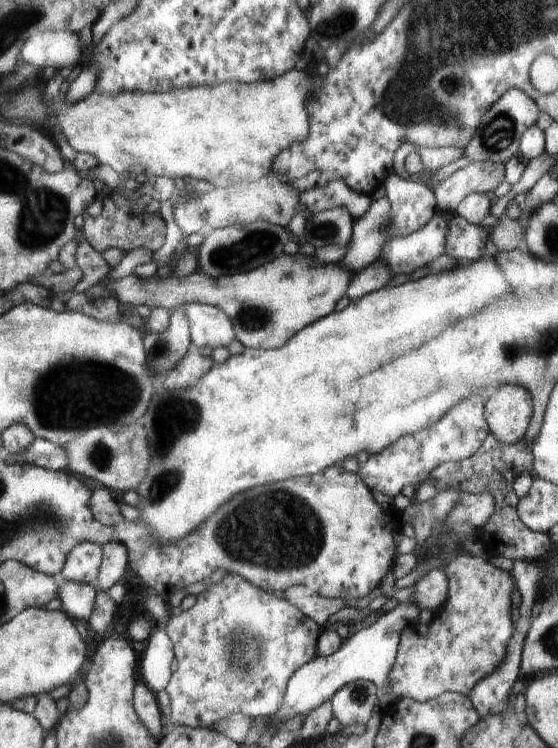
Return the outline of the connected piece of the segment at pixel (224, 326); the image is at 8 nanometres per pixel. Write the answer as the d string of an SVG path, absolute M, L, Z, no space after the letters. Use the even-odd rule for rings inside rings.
M188 303L182 308L190 321L191 342L200 349L227 348L236 339L233 321L222 309L204 303Z

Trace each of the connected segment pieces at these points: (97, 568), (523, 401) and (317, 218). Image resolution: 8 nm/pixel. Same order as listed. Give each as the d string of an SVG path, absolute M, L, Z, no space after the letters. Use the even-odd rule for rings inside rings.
M82 543L69 556L61 580L92 583L97 587L104 559L105 548L100 543Z
M500 386L484 401L490 433L507 445L525 439L533 418L533 397L527 388Z
M339 206L315 213L308 212L306 218L303 235L307 243L317 248L346 245L352 238L355 220L346 207Z

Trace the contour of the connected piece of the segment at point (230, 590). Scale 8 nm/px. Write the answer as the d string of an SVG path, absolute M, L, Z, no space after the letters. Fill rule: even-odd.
M226 574L220 584L209 584L196 603L178 615L170 615L165 631L178 658L178 669L172 673L166 692L171 710L166 721L171 726L209 728L227 716L238 713L248 716L274 716L284 704L285 692L294 671L318 656L318 639L323 626L307 617L290 601L254 586L240 575Z

